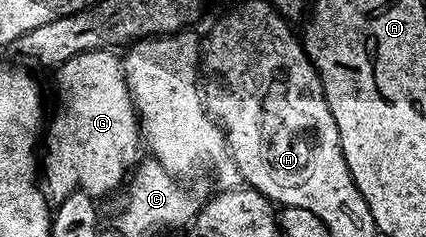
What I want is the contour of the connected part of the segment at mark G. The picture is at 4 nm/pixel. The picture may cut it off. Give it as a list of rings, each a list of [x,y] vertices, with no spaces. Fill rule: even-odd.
[[[107,49],[81,51],[62,63],[55,75],[59,99],[64,103],[62,135],[51,135],[46,143],[44,140],[39,177],[42,194],[51,207],[56,207],[79,186],[99,201],[124,184],[143,153],[140,120],[125,83],[120,56]]]

